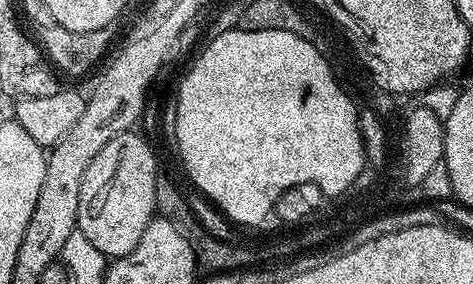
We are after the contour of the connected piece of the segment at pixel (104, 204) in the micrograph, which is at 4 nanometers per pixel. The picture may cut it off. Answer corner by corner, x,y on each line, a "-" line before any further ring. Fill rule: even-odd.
126,132
107,140
103,144
103,152
91,160
87,172
83,172
83,188
79,188
79,216
77,217
78,231
99,248
106,259
127,256
139,244
141,230
144,230
145,220
149,217
149,207
152,206
153,159
150,158
149,148
140,133

